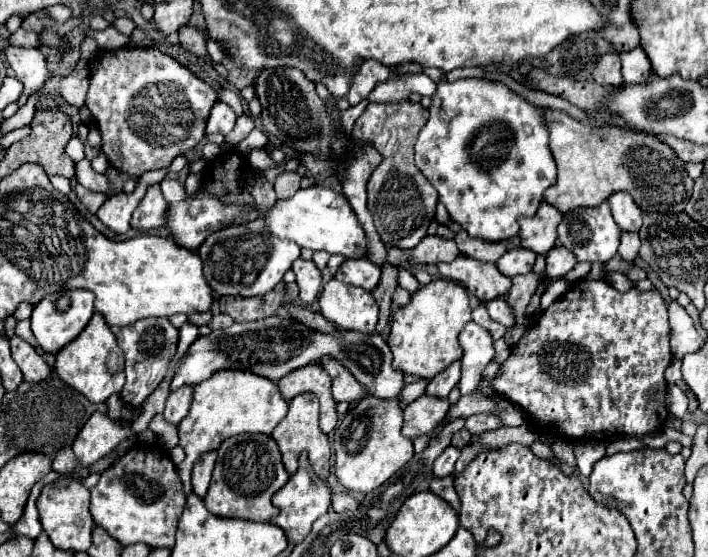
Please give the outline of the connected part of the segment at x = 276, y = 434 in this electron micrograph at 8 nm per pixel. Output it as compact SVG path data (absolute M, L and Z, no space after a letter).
M298 394L292 402L290 402L290 410L286 414L286 418L274 428L272 438L276 440L276 444L280 446L282 452L282 462L286 466L288 474L296 472L296 462L300 452L308 452L310 464L314 468L314 472L326 480L330 474L330 444L328 444L328 436L318 428L318 398L314 394Z

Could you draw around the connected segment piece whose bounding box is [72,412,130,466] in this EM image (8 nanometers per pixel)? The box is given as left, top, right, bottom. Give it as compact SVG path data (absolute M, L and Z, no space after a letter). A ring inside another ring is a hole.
M94 412L74 440L72 450L82 466L92 466L128 436L130 428L124 428L120 422L112 422L106 414Z

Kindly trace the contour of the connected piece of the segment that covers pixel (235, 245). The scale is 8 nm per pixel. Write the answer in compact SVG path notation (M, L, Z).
M256 220L250 224L238 224L230 228L222 228L214 232L214 236L206 236L208 240L198 248L198 256L204 264L204 278L216 296L262 296L274 290L286 270L292 268L292 262L300 256L300 248L290 240L274 238L264 228L266 222Z

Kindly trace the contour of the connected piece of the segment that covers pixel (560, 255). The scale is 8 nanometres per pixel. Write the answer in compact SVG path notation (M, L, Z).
M556 246L546 254L546 274L550 280L560 280L562 276L566 276L574 266L576 266L576 258L574 254L570 254L570 250L566 250L564 246Z

